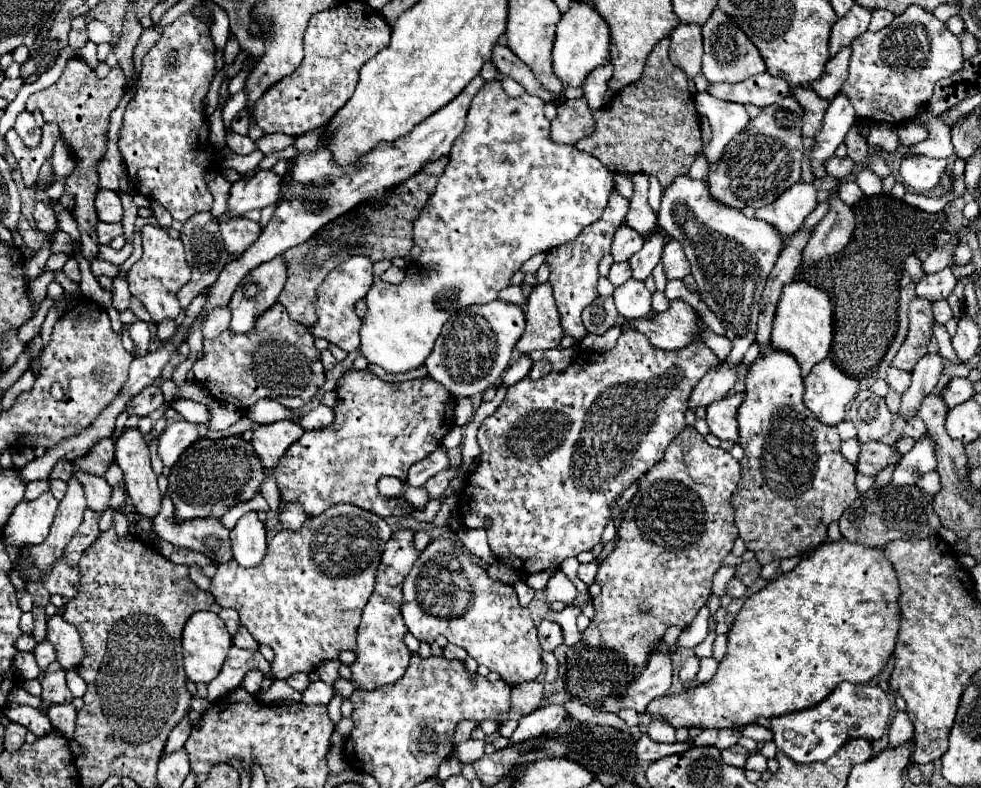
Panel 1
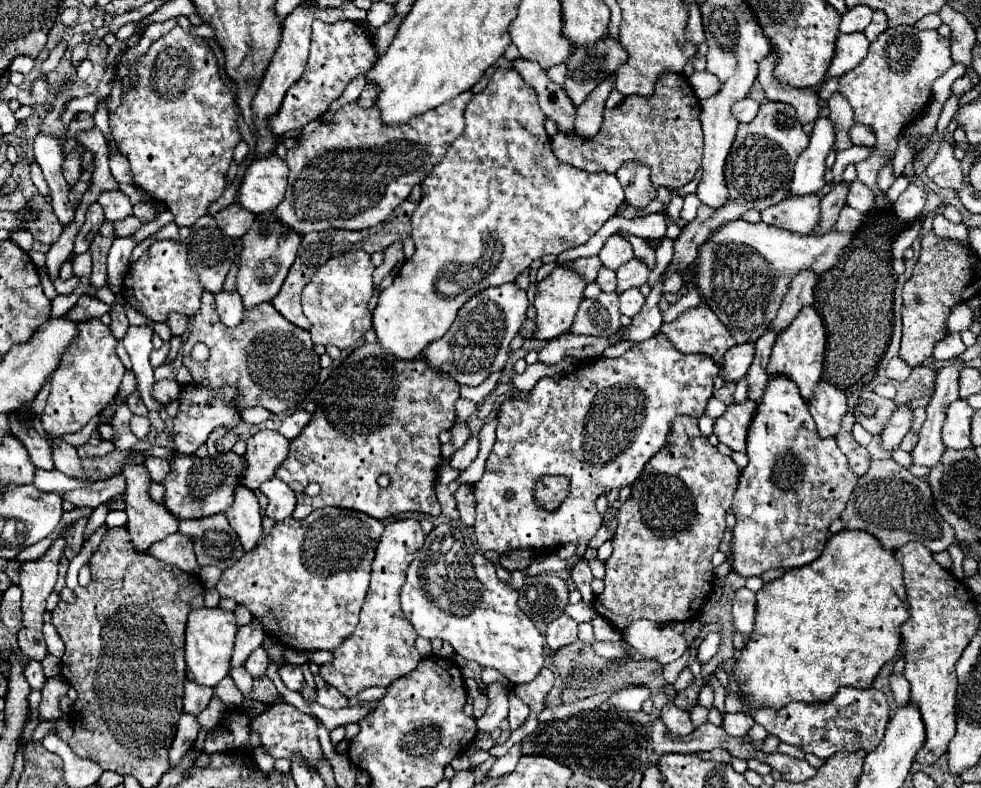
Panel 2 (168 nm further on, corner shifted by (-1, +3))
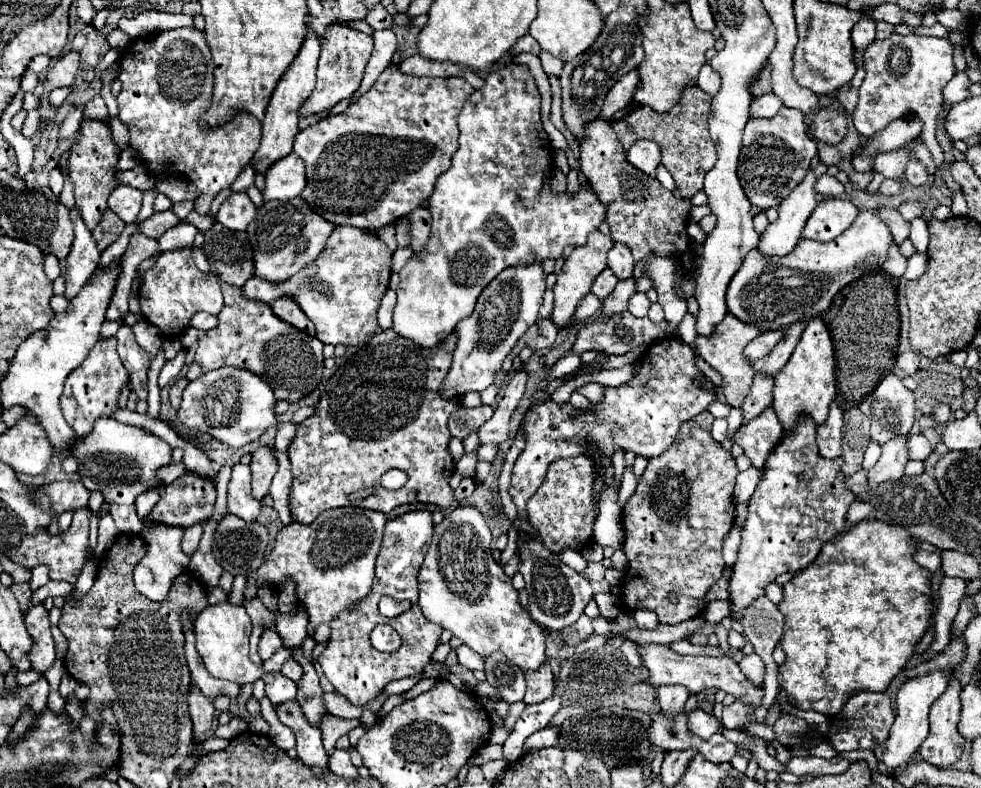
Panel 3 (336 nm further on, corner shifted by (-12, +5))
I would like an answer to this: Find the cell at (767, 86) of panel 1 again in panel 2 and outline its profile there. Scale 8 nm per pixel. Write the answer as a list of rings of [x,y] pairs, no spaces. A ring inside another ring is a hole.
[[[693,72],[689,76],[689,84],[691,88],[695,90],[695,96],[697,98],[705,98],[705,96],[711,96],[711,94],[717,94],[717,88],[719,88],[719,80],[717,76],[709,74],[709,72]]]

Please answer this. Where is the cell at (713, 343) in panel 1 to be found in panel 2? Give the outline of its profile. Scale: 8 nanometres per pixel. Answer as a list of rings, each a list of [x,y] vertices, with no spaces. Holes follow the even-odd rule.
[[[705,304],[683,312],[671,324],[663,324],[661,332],[673,342],[677,350],[685,354],[705,354],[713,358],[717,366],[723,364],[723,354],[737,344],[731,332]]]

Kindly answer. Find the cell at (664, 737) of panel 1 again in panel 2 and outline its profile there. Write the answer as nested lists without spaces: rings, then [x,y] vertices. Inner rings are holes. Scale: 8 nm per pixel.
[[[673,702],[665,704],[665,708],[661,710],[661,718],[665,720],[667,728],[673,732],[673,734],[689,734],[695,730],[693,722],[691,722],[691,714],[687,710],[681,710],[677,708]]]

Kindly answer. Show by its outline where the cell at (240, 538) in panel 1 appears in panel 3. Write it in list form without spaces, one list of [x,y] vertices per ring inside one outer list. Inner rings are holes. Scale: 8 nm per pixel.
[[[244,464],[232,466],[232,478],[228,482],[228,510],[240,516],[244,522],[258,522],[262,502],[252,498],[252,476]]]

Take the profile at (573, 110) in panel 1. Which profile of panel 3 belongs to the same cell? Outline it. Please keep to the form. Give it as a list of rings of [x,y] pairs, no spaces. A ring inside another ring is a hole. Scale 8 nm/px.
[[[632,70],[628,74],[624,74],[624,78],[620,78],[612,90],[606,94],[604,98],[604,106],[600,110],[600,118],[604,120],[612,120],[614,112],[626,108],[630,102],[632,102],[632,96],[634,96],[634,90],[636,90],[636,84],[638,84],[638,72]]]

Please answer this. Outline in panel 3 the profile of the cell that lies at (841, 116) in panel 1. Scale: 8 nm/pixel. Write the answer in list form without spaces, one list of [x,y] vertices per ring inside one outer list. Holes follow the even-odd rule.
[[[810,168],[806,178],[792,190],[788,198],[778,206],[780,218],[776,224],[770,224],[766,232],[760,236],[760,250],[768,256],[782,256],[794,250],[796,242],[800,240],[800,232],[816,208],[816,186],[818,178],[814,176],[814,170]]]

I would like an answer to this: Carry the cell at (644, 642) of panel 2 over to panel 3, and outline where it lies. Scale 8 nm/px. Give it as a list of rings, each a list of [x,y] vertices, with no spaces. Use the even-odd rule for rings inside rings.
[[[636,610],[634,612],[634,620],[636,620],[640,630],[656,630],[660,626],[656,614],[650,612],[650,610]]]

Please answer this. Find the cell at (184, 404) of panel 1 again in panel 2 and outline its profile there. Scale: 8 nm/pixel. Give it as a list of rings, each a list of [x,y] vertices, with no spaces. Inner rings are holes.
[[[147,324],[131,326],[127,330],[127,336],[123,338],[123,346],[125,346],[125,350],[127,350],[129,358],[131,358],[133,372],[135,372],[135,378],[138,380],[139,394],[147,409],[157,412],[159,408],[165,408],[169,416],[177,416],[179,402],[173,402],[169,406],[161,406],[151,396],[151,387],[153,380],[155,380],[153,368],[149,364],[149,354],[153,350],[153,346],[151,346],[151,334],[153,334],[153,328],[147,326]]]

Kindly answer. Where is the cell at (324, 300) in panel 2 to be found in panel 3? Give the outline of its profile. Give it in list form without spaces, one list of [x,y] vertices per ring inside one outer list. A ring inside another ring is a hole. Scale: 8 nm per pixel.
[[[336,226],[322,254],[316,262],[300,270],[300,274],[292,276],[284,284],[270,284],[262,278],[250,278],[242,286],[242,294],[248,300],[260,300],[266,304],[280,296],[292,296],[304,314],[314,322],[318,340],[334,346],[354,346],[364,342],[378,328],[376,312],[388,288],[390,266],[392,252],[372,232],[352,226]]]

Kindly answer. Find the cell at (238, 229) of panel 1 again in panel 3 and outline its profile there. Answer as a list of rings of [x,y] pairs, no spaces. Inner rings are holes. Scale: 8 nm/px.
[[[236,192],[220,206],[220,210],[216,214],[216,220],[220,224],[224,224],[226,228],[246,230],[248,224],[256,218],[256,214],[258,214],[258,208],[248,198],[248,194],[246,192]]]

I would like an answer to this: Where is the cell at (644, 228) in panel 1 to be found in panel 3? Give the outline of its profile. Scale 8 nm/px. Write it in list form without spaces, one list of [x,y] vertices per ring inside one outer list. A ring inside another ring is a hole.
[[[638,140],[626,154],[626,160],[638,168],[640,172],[644,172],[646,176],[654,176],[656,178],[656,168],[660,164],[660,148],[656,146],[656,142],[650,140]]]

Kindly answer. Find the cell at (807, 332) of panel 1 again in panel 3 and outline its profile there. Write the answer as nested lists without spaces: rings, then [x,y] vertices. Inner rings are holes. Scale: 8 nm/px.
[[[820,316],[812,318],[792,352],[792,358],[786,362],[784,370],[774,378],[774,404],[772,408],[778,414],[784,430],[792,430],[796,416],[810,414],[816,424],[822,424],[828,416],[828,406],[836,398],[836,380],[834,380],[834,346],[830,332]]]

